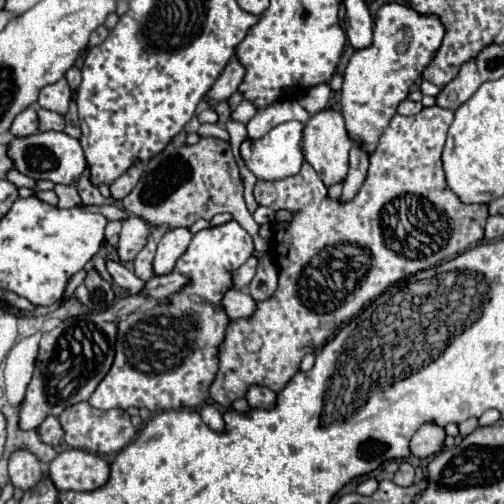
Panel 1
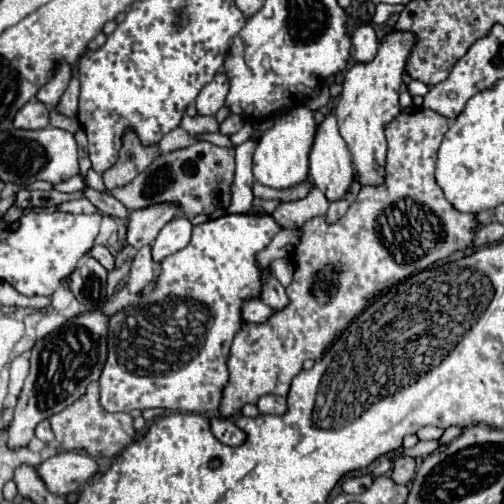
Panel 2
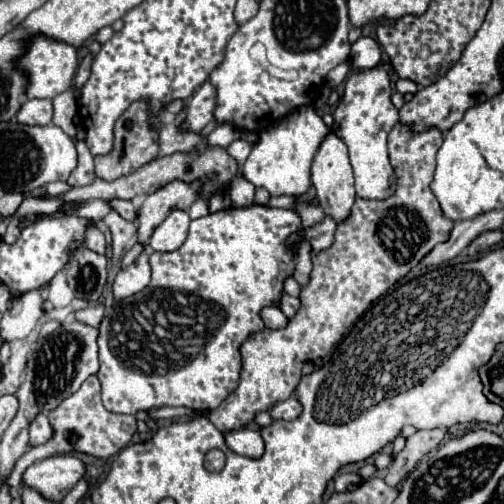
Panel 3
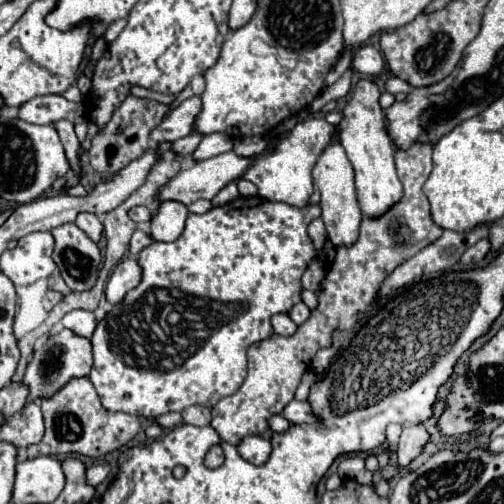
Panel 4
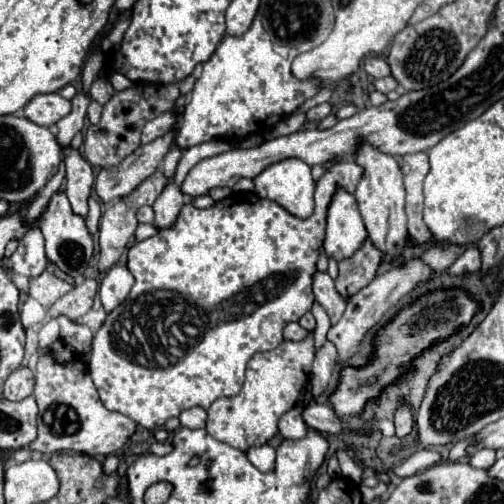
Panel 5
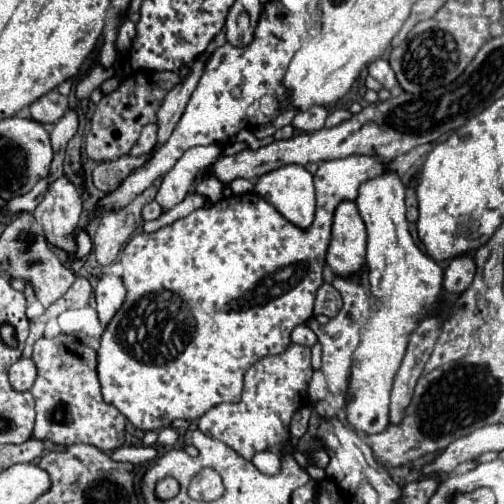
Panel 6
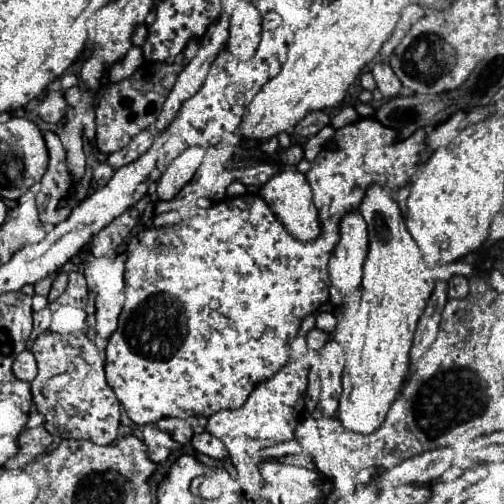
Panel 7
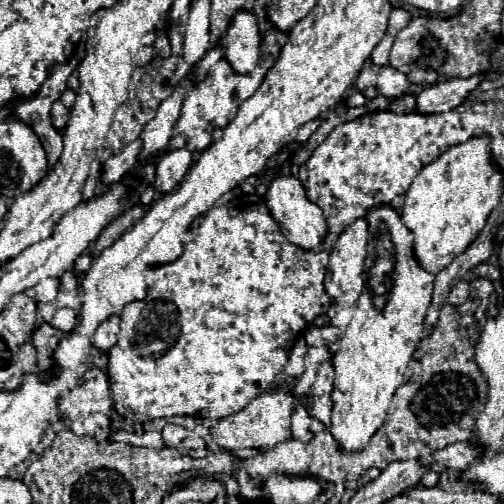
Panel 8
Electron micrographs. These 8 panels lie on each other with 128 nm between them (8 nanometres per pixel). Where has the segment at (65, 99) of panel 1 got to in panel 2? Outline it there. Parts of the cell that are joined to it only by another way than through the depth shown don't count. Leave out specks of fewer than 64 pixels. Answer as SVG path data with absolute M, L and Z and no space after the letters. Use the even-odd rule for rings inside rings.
M62 62L62 64L56 68L54 78L52 78L46 86L40 88L40 92L36 94L36 98L38 98L42 104L46 104L46 106L58 106L64 90L68 88L70 78L72 78L72 68Z

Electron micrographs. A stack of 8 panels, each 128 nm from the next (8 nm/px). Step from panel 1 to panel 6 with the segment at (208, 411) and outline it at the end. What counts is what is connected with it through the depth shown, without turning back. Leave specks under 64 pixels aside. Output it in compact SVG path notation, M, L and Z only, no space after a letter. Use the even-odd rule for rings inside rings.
M270 450L258 452L258 454L252 458L252 464L254 464L262 474L274 476L276 472L280 472L280 458L278 458L278 454L274 454L274 452L270 452Z

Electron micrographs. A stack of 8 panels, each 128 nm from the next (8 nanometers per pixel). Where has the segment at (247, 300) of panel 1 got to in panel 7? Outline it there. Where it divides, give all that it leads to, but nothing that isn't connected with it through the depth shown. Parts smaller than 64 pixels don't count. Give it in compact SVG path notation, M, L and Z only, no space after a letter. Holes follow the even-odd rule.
M314 328L314 330L310 330L308 332L308 336L306 336L306 342L308 342L308 348L312 348L312 350L318 350L318 348L322 348L322 344L328 340L328 332L324 332L324 330L318 330L318 328Z

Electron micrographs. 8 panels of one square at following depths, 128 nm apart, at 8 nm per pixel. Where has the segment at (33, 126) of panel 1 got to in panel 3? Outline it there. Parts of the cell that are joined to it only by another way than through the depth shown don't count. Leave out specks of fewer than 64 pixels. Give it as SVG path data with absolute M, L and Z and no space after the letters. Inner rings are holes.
M26 100L16 114L20 124L44 126L52 122L52 102L50 100Z

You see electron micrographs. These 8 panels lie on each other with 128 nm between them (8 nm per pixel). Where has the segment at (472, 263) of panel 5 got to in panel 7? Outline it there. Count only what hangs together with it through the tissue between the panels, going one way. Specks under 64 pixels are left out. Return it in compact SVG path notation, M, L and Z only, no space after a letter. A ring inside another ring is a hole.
M456 274L448 280L448 296L450 298L464 298L468 294L468 278Z

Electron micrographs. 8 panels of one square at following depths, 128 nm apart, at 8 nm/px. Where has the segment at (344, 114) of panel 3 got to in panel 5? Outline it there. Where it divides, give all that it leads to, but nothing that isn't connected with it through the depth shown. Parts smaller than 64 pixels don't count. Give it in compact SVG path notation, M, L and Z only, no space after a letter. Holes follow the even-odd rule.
M362 142L356 150L354 162L362 166L364 174L360 182L356 184L356 202L362 214L362 220L366 224L368 236L376 248L380 248L386 254L386 262L394 260L402 254L406 244L406 212L404 212L404 184L402 184L402 172L394 156L384 154L370 146L368 142Z

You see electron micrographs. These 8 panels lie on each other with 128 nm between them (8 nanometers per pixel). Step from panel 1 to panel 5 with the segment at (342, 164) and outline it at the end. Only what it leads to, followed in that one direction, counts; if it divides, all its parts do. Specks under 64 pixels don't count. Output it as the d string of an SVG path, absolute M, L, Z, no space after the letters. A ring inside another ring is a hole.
M336 188L326 218L326 238L324 250L334 260L344 260L352 256L366 240L366 228L358 212L354 194L344 188Z

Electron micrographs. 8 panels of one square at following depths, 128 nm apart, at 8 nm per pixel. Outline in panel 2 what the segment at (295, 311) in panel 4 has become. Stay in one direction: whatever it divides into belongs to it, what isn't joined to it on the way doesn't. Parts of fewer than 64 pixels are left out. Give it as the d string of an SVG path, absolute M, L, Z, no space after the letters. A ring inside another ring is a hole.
M270 272L262 274L262 276L260 276L260 282L262 282L262 278L268 278L268 282L266 282L264 288L260 286L260 300L262 300L264 304L268 304L272 310L284 308L284 306L288 304L288 296L286 296L286 292L284 292L284 286L282 286L282 284L276 280L276 276L270 274Z

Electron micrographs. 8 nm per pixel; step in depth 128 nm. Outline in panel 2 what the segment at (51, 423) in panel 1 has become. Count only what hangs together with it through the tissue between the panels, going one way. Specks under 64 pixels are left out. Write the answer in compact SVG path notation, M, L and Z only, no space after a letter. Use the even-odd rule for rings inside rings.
M42 420L42 422L36 426L36 436L38 436L42 442L52 442L52 440L54 440L54 432L52 432L48 420Z

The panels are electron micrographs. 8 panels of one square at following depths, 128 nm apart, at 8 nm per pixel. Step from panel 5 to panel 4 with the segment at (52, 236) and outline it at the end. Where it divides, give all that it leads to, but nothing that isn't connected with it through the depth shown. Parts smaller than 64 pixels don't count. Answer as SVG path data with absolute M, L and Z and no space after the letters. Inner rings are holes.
M62 224L54 234L54 262L72 292L86 292L96 286L102 256L98 246L84 236L76 224Z

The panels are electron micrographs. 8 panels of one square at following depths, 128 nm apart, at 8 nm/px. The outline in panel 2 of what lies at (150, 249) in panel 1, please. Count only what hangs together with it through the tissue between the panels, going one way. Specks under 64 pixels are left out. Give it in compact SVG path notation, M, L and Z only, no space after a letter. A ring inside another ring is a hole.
M134 256L132 268L130 268L130 278L128 278L128 290L132 294L138 294L152 280L154 280L154 260L152 260L152 256Z

